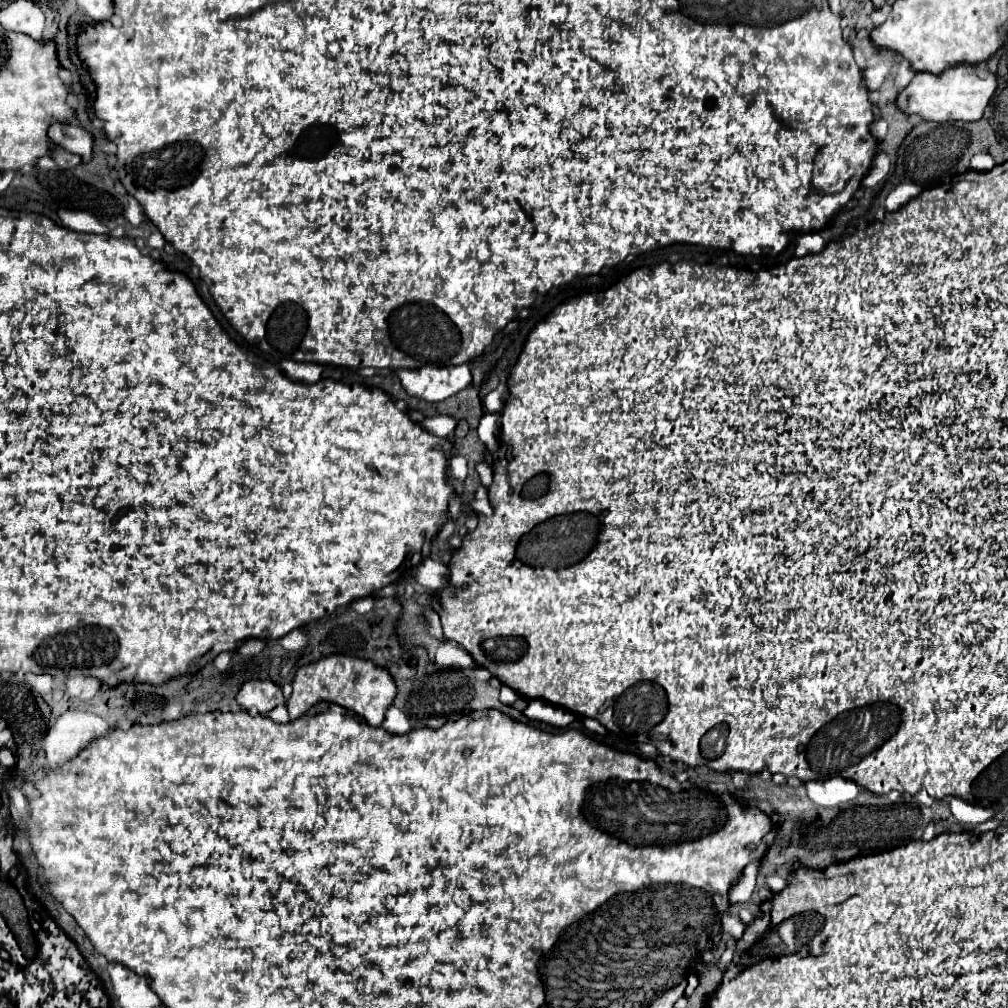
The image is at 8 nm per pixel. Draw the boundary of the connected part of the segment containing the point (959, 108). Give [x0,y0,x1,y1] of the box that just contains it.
[896,64,996,122]

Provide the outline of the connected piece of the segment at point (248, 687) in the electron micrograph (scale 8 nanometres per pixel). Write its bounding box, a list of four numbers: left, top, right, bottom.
[236,680,284,714]

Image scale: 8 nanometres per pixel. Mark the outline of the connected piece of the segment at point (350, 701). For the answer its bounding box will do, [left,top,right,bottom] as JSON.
[286,654,396,726]

